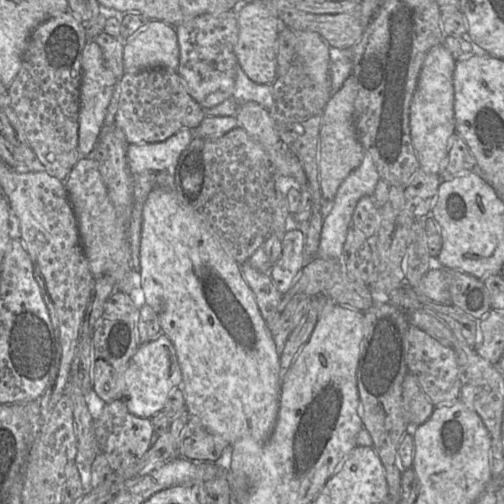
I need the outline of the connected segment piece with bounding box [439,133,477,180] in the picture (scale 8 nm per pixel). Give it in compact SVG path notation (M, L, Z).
M455 133L449 142L446 167L439 176L441 180L451 180L470 171L477 171L476 159L464 139Z

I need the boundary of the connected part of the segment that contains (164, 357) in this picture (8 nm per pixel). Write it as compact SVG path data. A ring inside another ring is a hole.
M164 334L139 344L123 374L119 395L130 413L142 418L151 419L163 411L168 395L175 388L181 388L182 373L178 364L175 348Z

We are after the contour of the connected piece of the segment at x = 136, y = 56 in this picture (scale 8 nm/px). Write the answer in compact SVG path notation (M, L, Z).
M150 19L125 41L124 70L134 73L146 68L163 67L175 71L179 65L179 54L175 27Z

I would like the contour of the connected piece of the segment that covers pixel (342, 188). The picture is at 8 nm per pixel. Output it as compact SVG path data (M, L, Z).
M364 152L361 164L341 183L334 199L334 205L324 218L318 249L318 257L323 259L340 258L343 255L347 232L352 226L352 216L358 201L363 196L373 196L380 176L371 155Z

